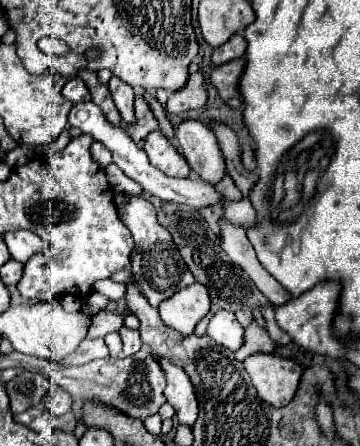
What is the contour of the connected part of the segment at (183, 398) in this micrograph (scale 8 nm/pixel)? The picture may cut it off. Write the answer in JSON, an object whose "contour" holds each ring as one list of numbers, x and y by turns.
{"contour":[[159,357,159,361,167,375,167,389,165,389,167,403,173,405,179,425,193,427,197,419,197,399,189,377,185,375,185,371,181,371,177,365,171,365,167,359]]}

